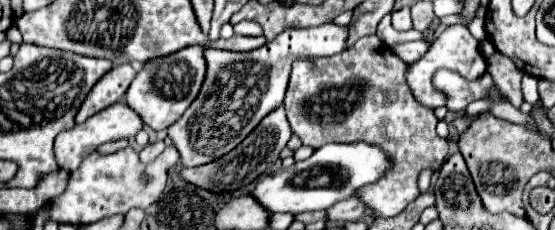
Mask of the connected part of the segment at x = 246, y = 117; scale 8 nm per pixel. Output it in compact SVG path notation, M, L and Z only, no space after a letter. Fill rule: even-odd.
M322 24L318 28L284 30L270 44L264 44L252 52L228 52L228 50L206 50L208 74L198 98L190 104L184 116L168 128L180 160L184 166L202 166L234 150L268 114L282 104L286 84L290 78L290 66L300 58L334 56L346 48L348 26ZM224 70L228 70L228 82L224 84ZM238 88L246 88L246 96L234 96ZM220 96L226 104L220 104Z

